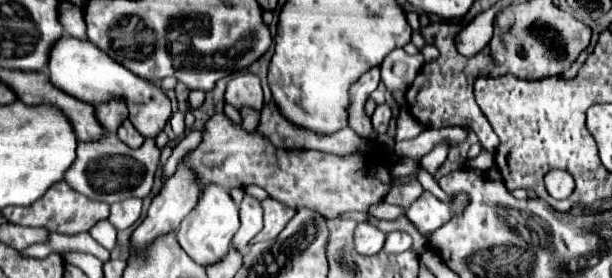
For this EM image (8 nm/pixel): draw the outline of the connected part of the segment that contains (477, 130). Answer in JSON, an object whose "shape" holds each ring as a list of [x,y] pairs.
{"shape":[[[448,22],[428,24],[426,28],[422,28],[422,36],[428,44],[434,44],[440,50],[440,56],[438,56],[438,60],[424,64],[420,74],[416,76],[414,84],[408,88],[406,102],[408,102],[410,112],[424,126],[432,126],[432,128],[468,126],[478,136],[482,148],[488,152],[494,152],[498,146],[498,136],[494,134],[490,122],[484,118],[482,110],[476,106],[474,92],[472,92],[474,78],[484,76],[484,74],[488,74],[488,70],[492,70],[488,66],[488,58],[494,58],[494,54],[490,52],[490,46],[472,58],[460,56],[460,52],[454,46],[454,24],[448,24]]]}

